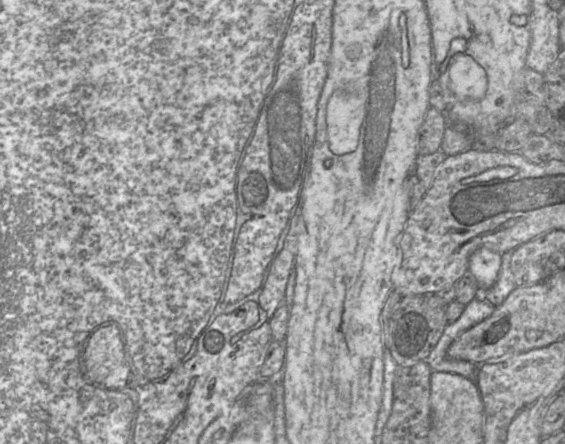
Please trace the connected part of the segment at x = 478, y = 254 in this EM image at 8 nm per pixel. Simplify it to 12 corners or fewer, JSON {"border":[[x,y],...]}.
{"border":[[479,248],[470,255],[468,273],[480,291],[493,286],[501,254]]}

